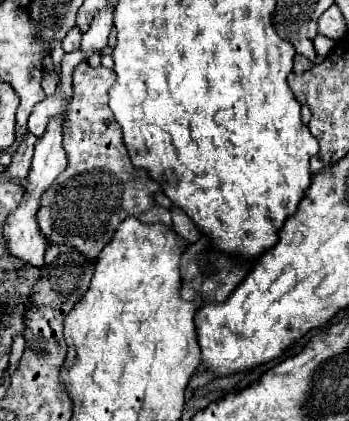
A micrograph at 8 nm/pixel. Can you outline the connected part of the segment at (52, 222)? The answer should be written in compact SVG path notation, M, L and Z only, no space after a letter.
M80 62L74 68L74 96L68 104L64 120L64 150L68 156L68 166L56 178L52 188L44 192L36 214L48 244L76 248L88 260L98 258L102 248L112 240L118 224L130 216L144 224L172 224L170 210L156 206L154 202L154 194L160 192L162 186L154 180L148 180L144 170L138 170L134 164L130 164L128 150L122 142L122 128L114 120L110 106L106 106L108 90L114 80L114 72L104 66L92 68L88 62Z

